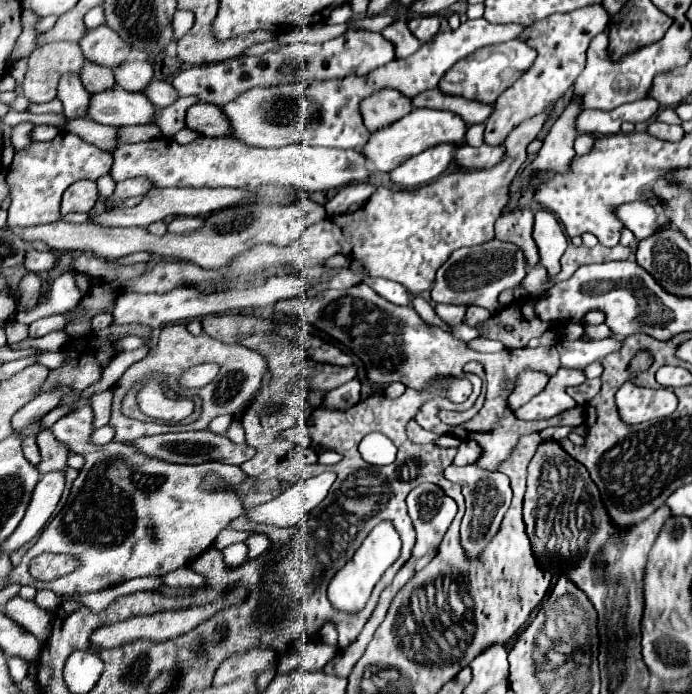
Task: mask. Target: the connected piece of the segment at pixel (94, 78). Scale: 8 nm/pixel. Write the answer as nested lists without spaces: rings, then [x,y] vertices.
[[[91,61],[85,63],[85,67],[81,69],[81,81],[85,85],[85,89],[95,95],[95,93],[101,93],[101,91],[107,91],[107,89],[113,89],[117,83],[115,83],[115,75],[113,75],[113,69],[109,67],[99,67]]]

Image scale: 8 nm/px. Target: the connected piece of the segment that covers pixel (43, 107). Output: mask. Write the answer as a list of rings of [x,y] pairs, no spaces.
[[[53,99],[53,101],[49,101],[49,103],[39,103],[39,105],[31,103],[31,105],[27,107],[27,111],[29,111],[29,113],[63,113],[63,105],[61,105],[59,99]]]

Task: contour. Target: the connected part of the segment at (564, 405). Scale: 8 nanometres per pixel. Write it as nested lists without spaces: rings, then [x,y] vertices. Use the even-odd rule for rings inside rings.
[[[560,368],[557,375],[549,379],[545,389],[533,397],[527,405],[519,407],[515,415],[519,419],[549,419],[551,415],[575,407],[576,402],[565,393],[565,387],[581,385],[585,379],[587,377],[583,369]]]

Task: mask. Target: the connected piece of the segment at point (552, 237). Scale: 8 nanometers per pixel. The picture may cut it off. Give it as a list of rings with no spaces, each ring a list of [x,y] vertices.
[[[539,209],[535,213],[533,239],[539,247],[539,265],[547,269],[549,279],[555,277],[561,269],[559,259],[567,249],[567,237],[561,229],[561,223],[557,223],[557,219],[545,209]]]

